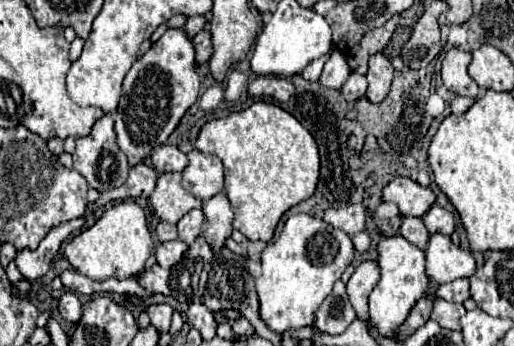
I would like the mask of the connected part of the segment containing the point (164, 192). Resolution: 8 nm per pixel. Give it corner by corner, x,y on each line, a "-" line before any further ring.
168,172
158,178
156,190
150,196
150,204
156,216
164,222
176,224
192,208
200,208
202,202
188,194
180,184
180,172

